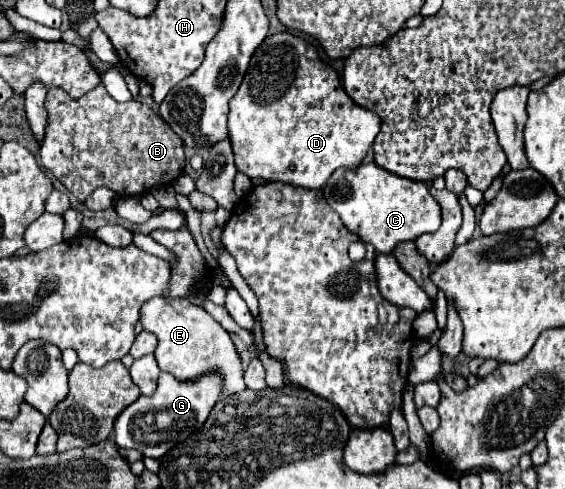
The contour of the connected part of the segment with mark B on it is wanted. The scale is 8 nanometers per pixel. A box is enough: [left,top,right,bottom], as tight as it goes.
[40,85,186,203]

